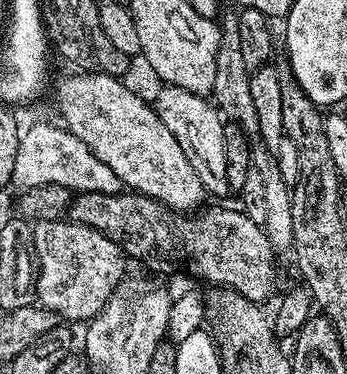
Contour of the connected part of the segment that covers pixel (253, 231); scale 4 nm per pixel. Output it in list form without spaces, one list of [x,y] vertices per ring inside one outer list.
[[[77,192],[65,211],[65,218],[85,227],[95,227],[117,243],[131,260],[139,259],[166,271],[178,259],[178,251],[186,251],[190,267],[203,275],[210,285],[239,291],[251,303],[261,304],[274,291],[275,247],[265,230],[247,217],[241,209],[214,207],[199,219],[171,211],[152,197],[137,193]]]

